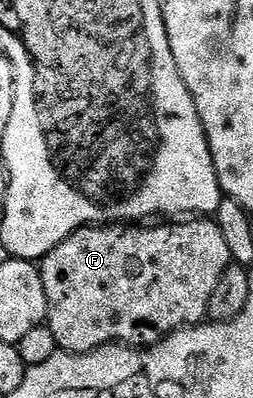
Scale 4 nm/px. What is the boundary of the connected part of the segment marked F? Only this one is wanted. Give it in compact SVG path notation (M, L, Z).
M186 218L181 222L162 222L159 228L154 226L127 226L112 224L109 226L91 226L76 230L60 246L56 246L40 261L42 277L44 278L44 294L48 294L48 314L46 327L52 330L59 349L63 352L91 352L103 348L106 344L125 344L131 348L151 348L160 343L181 328L193 328L201 324L208 317L208 302L220 283L220 274L224 274L226 267L232 263L228 254L228 245L224 242L224 234L220 234L220 226L210 218Z

